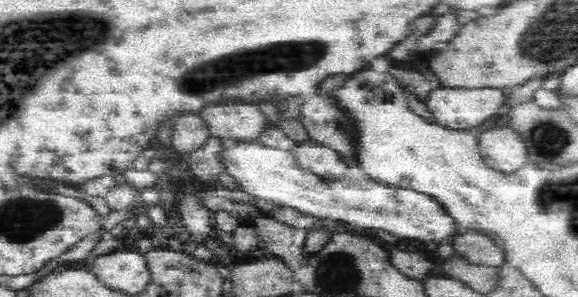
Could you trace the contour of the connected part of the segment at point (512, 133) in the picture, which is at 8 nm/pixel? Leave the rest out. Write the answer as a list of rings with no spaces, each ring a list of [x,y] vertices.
[[[510,126],[487,129],[476,139],[482,161],[495,171],[514,172],[530,162],[524,139]]]

